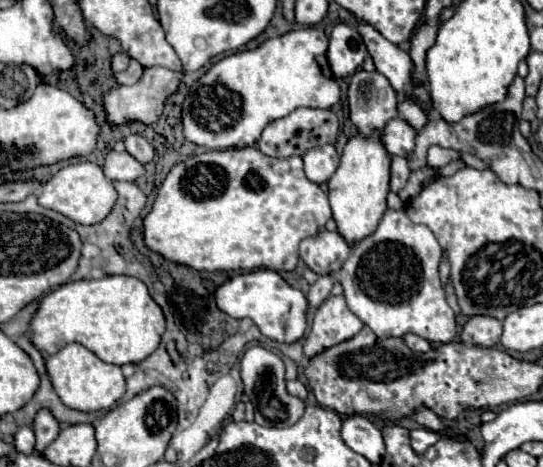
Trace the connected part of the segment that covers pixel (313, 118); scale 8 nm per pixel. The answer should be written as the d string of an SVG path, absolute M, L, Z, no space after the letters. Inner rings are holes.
M295 109L291 115L277 119L273 123L269 123L263 133L261 139L257 141L257 147L263 155L269 157L291 157L291 155L303 155L319 145L327 145L327 143L335 143L339 133L339 121L337 115L329 109Z

